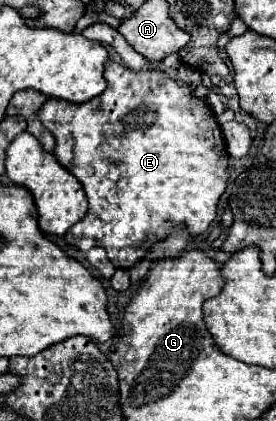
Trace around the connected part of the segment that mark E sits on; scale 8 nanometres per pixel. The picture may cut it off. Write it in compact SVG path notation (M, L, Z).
M108 59L108 61L104 63L104 79L106 79L108 87L106 87L106 91L104 91L102 95L98 95L96 99L92 99L92 101L88 101L88 103L82 103L82 105L74 105L74 103L68 105L68 103L64 103L64 101L48 99L48 101L44 103L44 107L40 109L38 117L40 117L42 125L44 125L44 127L54 135L54 139L56 139L54 155L56 155L58 163L60 163L62 167L66 167L66 169L82 183L82 187L84 187L84 191L86 191L86 197L88 197L88 203L90 203L88 213L64 235L64 239L66 239L70 245L78 247L80 251L90 251L92 247L104 247L106 253L108 253L108 259L112 261L112 265L114 265L116 269L130 269L134 263L138 263L138 261L150 251L150 247L152 247L154 243L164 241L164 239L170 235L170 231L172 231L174 227L186 227L192 237L202 235L202 233L208 229L208 225L210 225L210 223L214 221L214 217L216 217L218 199L220 199L220 195L224 193L226 183L228 183L228 177L230 177L230 175L228 175L228 159L230 159L230 155L226 153L226 145L224 145L224 137L222 137L220 125L218 125L218 121L216 121L214 111L212 111L210 105L206 103L206 99L204 99L204 97L200 97L200 99L194 97L190 87L180 85L176 79L168 77L168 73L164 73L164 71L160 71L160 69L132 71L132 69L128 69L126 65L120 65L120 63Z

